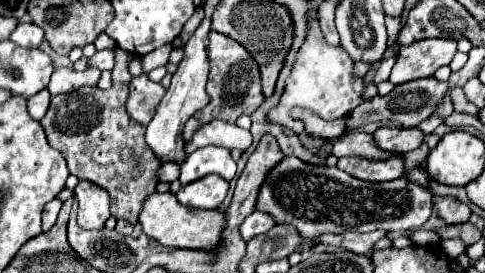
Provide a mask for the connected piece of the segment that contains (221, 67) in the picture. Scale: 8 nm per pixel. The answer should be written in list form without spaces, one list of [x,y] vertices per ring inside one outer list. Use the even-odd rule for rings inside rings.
[[[210,32],[210,44],[208,44],[208,58],[210,58],[210,74],[206,92],[210,96],[210,102],[198,110],[186,124],[184,124],[184,142],[190,142],[190,136],[208,124],[210,120],[226,120],[236,122],[242,114],[252,114],[262,102],[262,90],[260,90],[260,72],[254,62],[254,58],[234,40],[230,40],[224,34]]]

